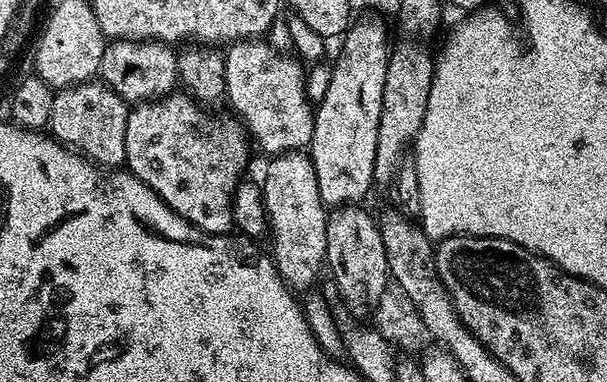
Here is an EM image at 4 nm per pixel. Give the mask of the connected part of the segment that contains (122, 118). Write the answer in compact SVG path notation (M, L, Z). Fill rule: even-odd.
M100 80L84 81L54 92L47 129L62 145L86 156L101 167L125 165L127 119L130 106Z

